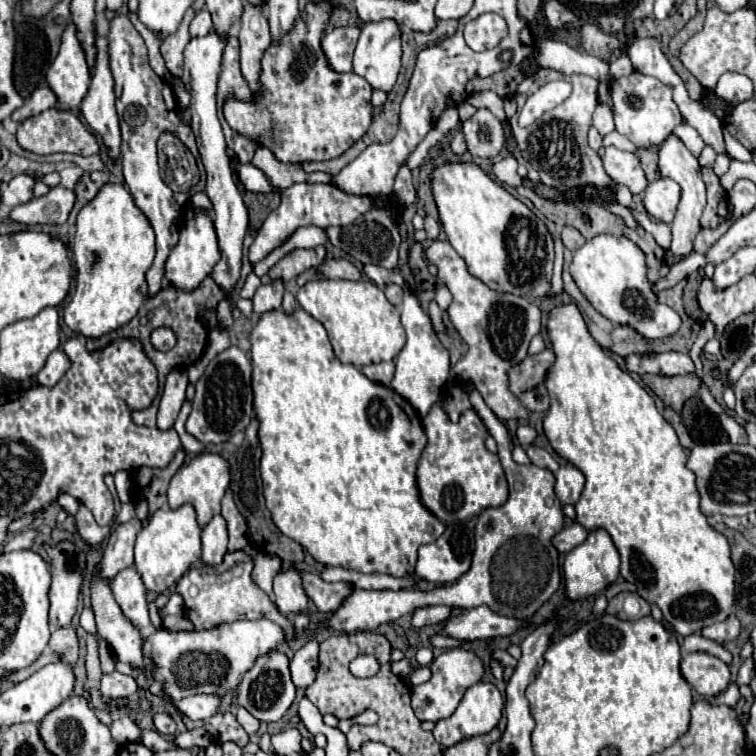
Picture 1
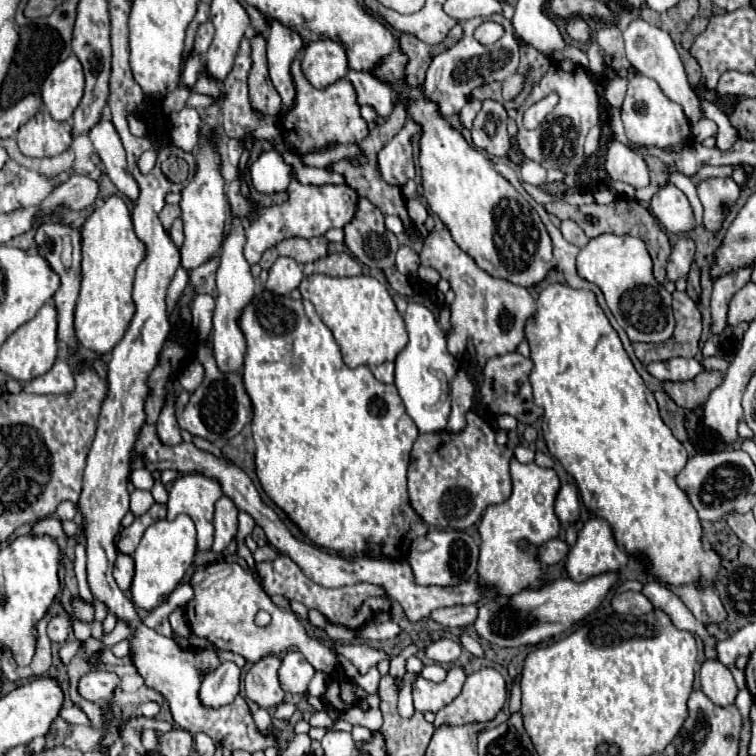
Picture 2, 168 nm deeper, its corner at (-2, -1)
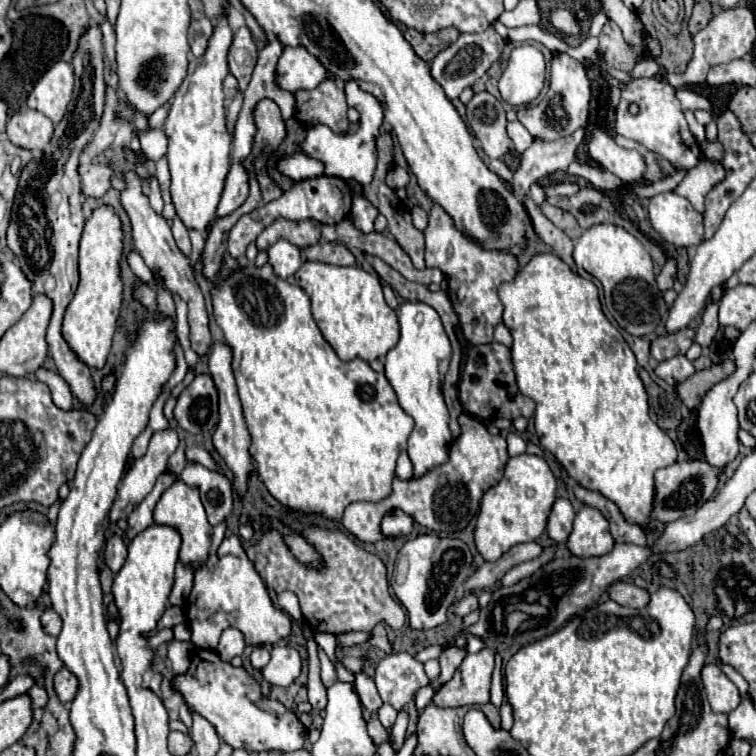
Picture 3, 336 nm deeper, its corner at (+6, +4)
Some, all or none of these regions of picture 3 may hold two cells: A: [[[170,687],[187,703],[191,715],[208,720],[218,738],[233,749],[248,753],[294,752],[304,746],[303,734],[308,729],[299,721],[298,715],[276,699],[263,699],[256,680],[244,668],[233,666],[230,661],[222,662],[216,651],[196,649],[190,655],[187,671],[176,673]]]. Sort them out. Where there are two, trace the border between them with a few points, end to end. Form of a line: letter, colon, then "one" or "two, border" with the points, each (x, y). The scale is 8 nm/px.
A: one

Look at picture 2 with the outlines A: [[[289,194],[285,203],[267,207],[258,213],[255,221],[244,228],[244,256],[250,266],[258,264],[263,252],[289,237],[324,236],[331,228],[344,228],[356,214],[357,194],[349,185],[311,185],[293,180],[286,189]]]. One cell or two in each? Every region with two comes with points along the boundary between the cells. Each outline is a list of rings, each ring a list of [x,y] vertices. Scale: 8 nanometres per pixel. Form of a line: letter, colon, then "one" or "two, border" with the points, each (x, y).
A: one

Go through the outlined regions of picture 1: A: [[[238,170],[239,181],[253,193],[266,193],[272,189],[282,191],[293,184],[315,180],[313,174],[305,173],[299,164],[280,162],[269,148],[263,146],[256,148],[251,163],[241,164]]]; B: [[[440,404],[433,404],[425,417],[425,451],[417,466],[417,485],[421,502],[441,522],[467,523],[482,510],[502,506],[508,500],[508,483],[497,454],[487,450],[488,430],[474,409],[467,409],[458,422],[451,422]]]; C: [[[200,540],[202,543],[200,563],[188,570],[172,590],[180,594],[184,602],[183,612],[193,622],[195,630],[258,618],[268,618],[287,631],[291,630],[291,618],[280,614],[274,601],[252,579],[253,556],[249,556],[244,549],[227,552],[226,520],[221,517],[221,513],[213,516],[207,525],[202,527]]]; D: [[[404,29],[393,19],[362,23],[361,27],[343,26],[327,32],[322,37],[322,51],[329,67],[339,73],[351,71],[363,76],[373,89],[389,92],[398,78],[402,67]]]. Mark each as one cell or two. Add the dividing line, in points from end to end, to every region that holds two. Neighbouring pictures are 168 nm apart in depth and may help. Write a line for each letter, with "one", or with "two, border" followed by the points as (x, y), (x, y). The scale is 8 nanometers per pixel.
A: two, border (251, 163), (267, 177), (274, 188)
B: one
C: two, border (227, 552), (216, 566), (199, 563)
D: two, border (360, 27), (360, 32), (353, 49), (352, 70)

